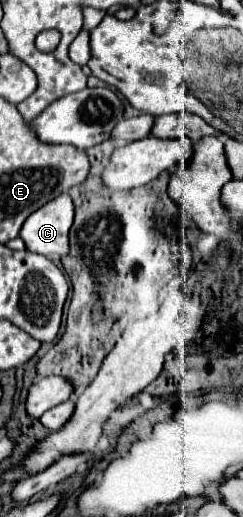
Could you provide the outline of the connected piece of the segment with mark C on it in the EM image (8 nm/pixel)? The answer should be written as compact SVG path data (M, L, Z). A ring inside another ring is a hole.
M68 194L58 196L52 204L44 204L40 212L32 212L20 230L26 248L42 256L68 254L68 230L72 226L74 206Z

